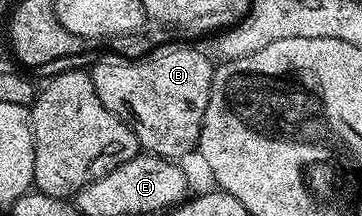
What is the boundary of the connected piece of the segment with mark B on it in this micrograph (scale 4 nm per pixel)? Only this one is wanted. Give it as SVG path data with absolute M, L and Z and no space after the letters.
M164 45L161 49L155 49L135 59L111 55L96 66L91 66L94 91L98 91L98 99L102 99L104 106L113 115L132 128L141 150L158 157L181 159L200 144L202 119L206 115L206 103L210 103L214 65L213 62L208 62L206 54L199 53L188 45Z

